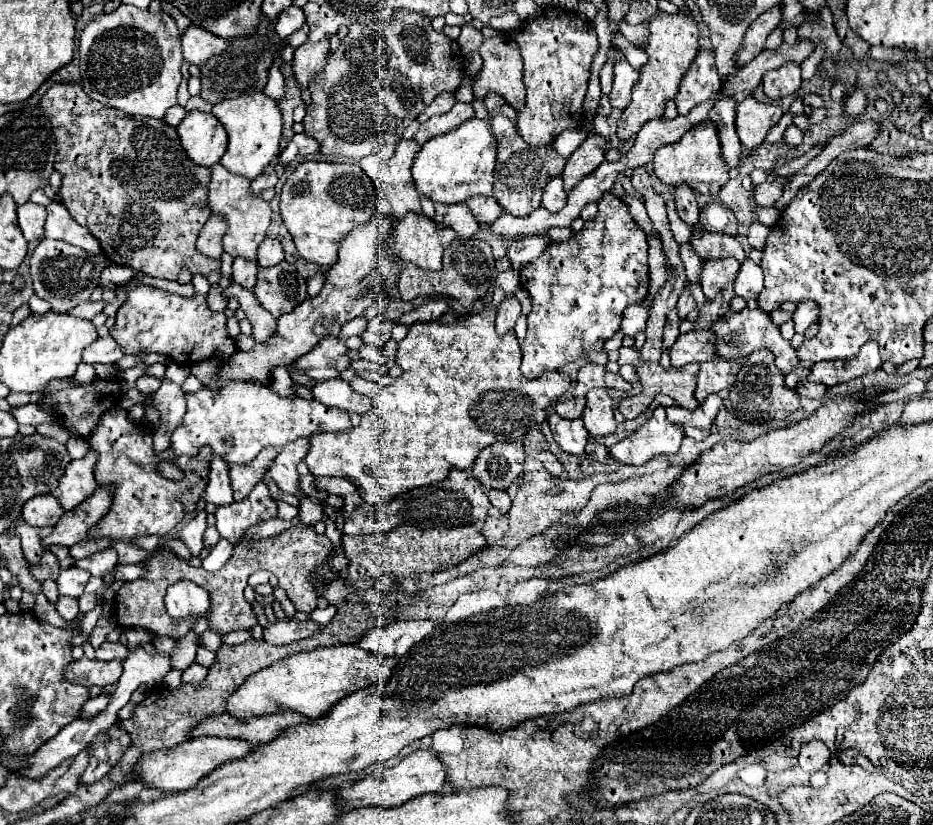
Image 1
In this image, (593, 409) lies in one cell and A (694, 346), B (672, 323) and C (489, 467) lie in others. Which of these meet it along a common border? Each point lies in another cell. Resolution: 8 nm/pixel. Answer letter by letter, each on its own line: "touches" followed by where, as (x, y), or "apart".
A: apart
B: apart
C: apart

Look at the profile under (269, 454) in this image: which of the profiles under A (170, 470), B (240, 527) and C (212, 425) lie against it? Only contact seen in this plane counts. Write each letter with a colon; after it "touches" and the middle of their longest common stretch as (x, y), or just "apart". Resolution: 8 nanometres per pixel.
A: apart
B: touches (249, 492)
C: touches (256, 455)

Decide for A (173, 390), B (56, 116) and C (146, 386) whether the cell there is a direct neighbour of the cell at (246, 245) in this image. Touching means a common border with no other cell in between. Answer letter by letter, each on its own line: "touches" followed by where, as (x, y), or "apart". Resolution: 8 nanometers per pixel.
A: apart
B: touches (208, 191)
C: apart

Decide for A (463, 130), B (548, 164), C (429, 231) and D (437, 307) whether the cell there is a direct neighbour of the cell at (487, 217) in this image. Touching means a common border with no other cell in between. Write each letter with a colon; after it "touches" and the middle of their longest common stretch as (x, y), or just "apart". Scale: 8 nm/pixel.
A: touches (479, 194)
B: touches (498, 202)
C: apart
D: apart

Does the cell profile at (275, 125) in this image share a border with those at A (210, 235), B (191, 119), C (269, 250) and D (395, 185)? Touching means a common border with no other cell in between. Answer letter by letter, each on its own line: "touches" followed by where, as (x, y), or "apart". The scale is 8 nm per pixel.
A: apart
B: touches (226, 134)
C: apart
D: apart

